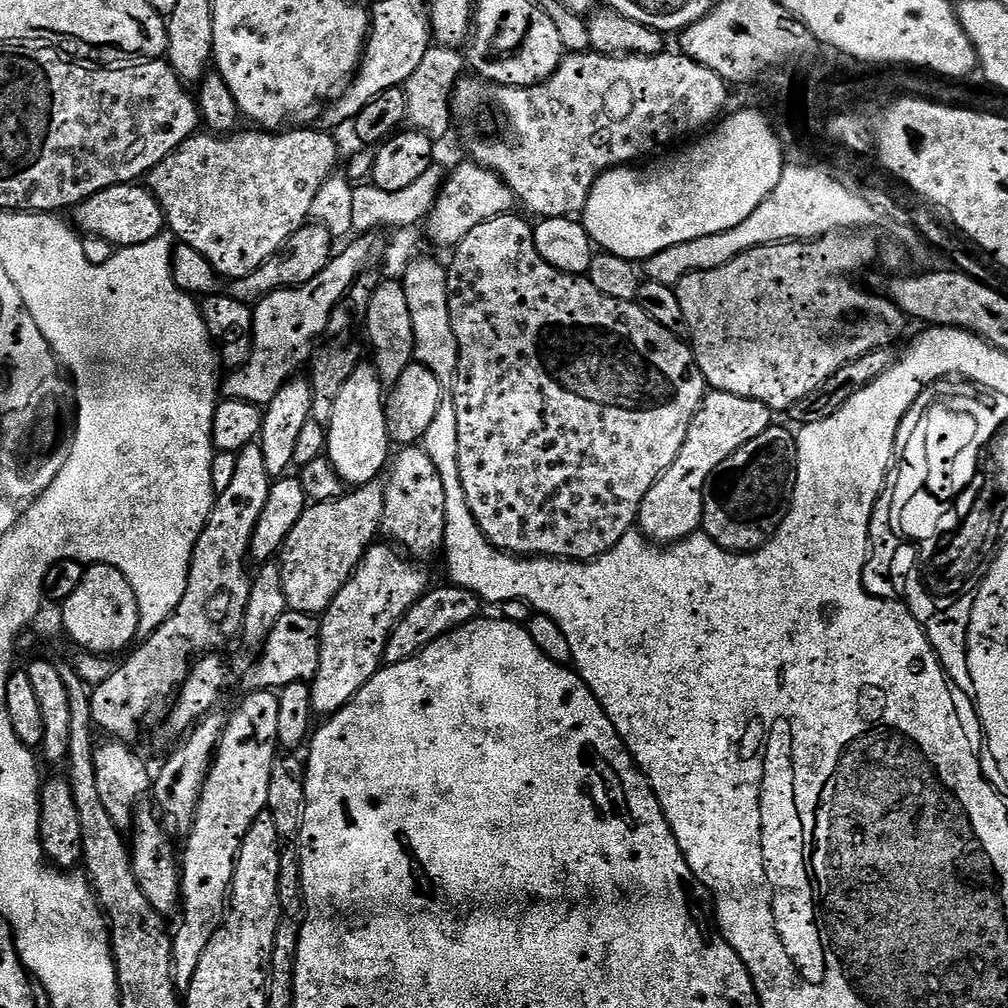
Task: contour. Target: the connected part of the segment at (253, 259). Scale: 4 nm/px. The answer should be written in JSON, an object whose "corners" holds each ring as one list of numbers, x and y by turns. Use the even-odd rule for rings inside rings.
{"corners":[[296,126,291,130,276,131,251,130,252,132,244,132,245,130,240,130,227,138,221,138,216,134,203,134,204,136,193,134,186,142,179,144,165,160,158,162,158,166,154,166,146,177,148,191,154,194,154,198,164,211,167,231,179,243,198,250,198,254,202,254,202,258,208,260,209,269,215,275,217,272,218,275,225,276,228,282,235,282,254,274,254,270,258,270,258,266,265,264,299,228,303,228,305,224,309,223,311,206,318,195,318,190,322,190,323,184,337,171,336,159,339,158,340,152,336,149,335,138,328,132,319,132,318,129,312,127,316,126]]}

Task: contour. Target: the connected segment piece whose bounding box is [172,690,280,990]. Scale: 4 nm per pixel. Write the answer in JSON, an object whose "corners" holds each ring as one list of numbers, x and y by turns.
{"corners":[[252,690,249,696,237,706,232,717,227,717,220,745,216,755,212,757,212,769,202,790,202,798,198,802,196,819,192,821,192,829,186,834,188,840,184,844,184,860,179,861,180,898,184,917,180,920,176,932,172,936,172,976,176,980,177,989,187,990,194,978,194,970,198,970,198,962,202,962,202,954,206,954,206,946,210,946,210,938,223,924,226,909,230,903,232,879,236,869,236,859,242,850,242,842,254,826,254,822,265,812,270,794,270,770,278,755,278,702,279,695,272,690]]}

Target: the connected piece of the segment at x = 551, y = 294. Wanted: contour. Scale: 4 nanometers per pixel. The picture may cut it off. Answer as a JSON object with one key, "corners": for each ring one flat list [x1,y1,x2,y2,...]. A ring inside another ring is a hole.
{"corners":[[505,214,475,226,455,246,452,265,449,263,446,268,450,322,458,342,456,378,450,385,450,398,458,414,458,474,462,474,462,490,466,490,470,514,474,514,482,534,493,546,521,558,587,562,606,554,627,532,633,531,646,494,678,458,678,450,686,442,686,430,690,430,690,422,694,422,694,414,706,395,704,375,698,370,691,347,666,326,654,322,639,304,609,298,595,288,587,275,572,276,547,264,534,246,533,225,527,224,523,215,516,215]]}

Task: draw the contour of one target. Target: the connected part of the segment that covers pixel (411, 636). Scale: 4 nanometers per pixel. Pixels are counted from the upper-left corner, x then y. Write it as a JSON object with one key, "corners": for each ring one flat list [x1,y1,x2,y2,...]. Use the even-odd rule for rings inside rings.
{"corners":[[444,582,441,588,429,587,424,596,418,598,418,602,414,602,414,606,410,606,407,614,394,626,394,630,386,642,384,664,397,664,414,658,423,648,430,646,430,642,477,619,481,615,480,607,482,607,480,596,457,584]]}

